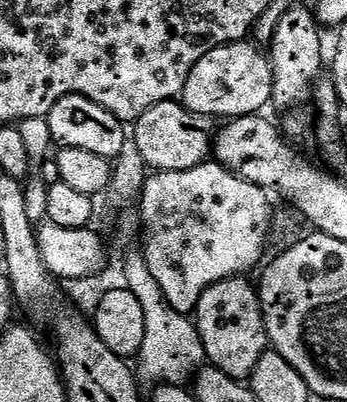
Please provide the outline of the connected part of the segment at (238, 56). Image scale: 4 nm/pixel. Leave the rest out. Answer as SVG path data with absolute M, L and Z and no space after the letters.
M243 40L212 48L212 52L208 52L208 56L192 68L180 101L197 114L206 114L215 120L229 120L265 111L265 106L271 105L273 96L274 64L269 53L261 45Z

